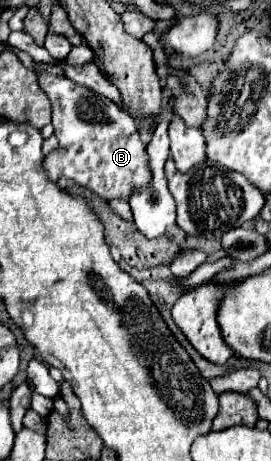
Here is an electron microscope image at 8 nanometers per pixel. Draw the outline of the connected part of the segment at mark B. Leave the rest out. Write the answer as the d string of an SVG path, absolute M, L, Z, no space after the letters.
M39 74L39 84L49 96L53 128L59 140L59 148L55 148L43 160L43 168L49 180L59 182L63 176L79 186L89 188L105 202L129 202L137 188L149 186L153 182L147 146L139 136L137 122L129 114L125 114L111 100L75 84L65 76Z

